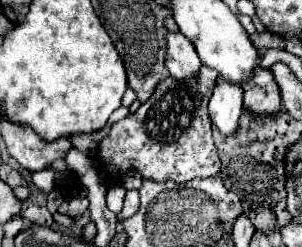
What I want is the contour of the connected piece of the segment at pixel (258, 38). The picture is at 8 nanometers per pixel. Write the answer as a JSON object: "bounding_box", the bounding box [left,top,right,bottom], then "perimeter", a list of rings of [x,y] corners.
{"bounding_box":[249,31,285,59],"perimeter":[[[263,31],[263,33],[253,33],[249,35],[249,39],[253,41],[253,45],[257,47],[257,53],[259,53],[259,59],[265,55],[267,49],[285,49],[285,39],[281,39],[279,35],[273,35],[269,31]]]}

